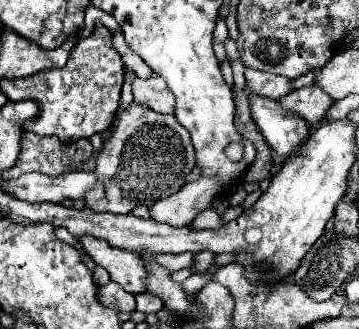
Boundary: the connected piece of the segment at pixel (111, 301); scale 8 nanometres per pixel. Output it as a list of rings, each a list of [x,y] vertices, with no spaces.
[[[110,281],[104,287],[98,287],[98,301],[106,307],[114,307],[114,311],[134,311],[136,309],[136,301],[130,293],[124,293],[122,287],[118,287],[118,283]]]

